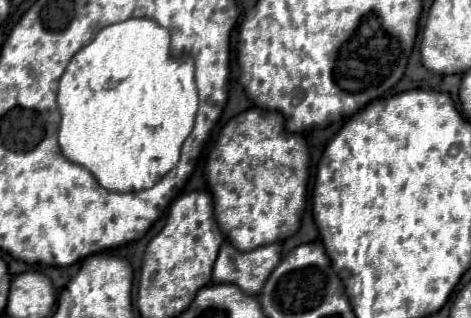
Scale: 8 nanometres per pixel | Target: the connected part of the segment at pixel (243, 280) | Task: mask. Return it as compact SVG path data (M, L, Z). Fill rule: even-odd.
M223 243L213 265L213 283L235 283L247 295L259 295L269 273L281 261L281 245L263 245L253 251L237 251L231 243Z

